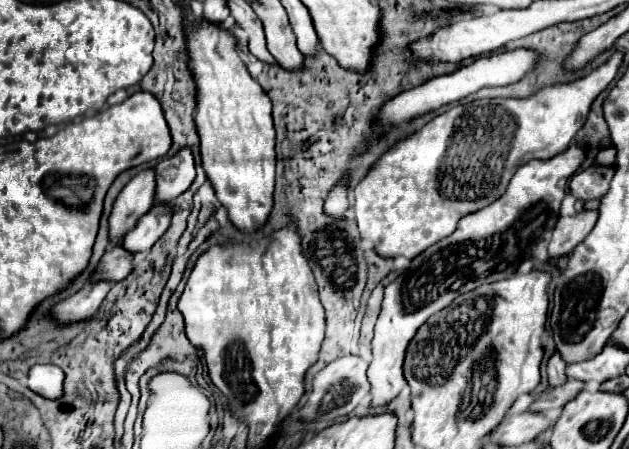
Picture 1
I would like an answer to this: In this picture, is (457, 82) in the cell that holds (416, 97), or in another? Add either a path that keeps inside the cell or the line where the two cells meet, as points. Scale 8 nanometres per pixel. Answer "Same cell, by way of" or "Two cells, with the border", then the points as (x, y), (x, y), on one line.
Same cell, by way of (436, 95)

